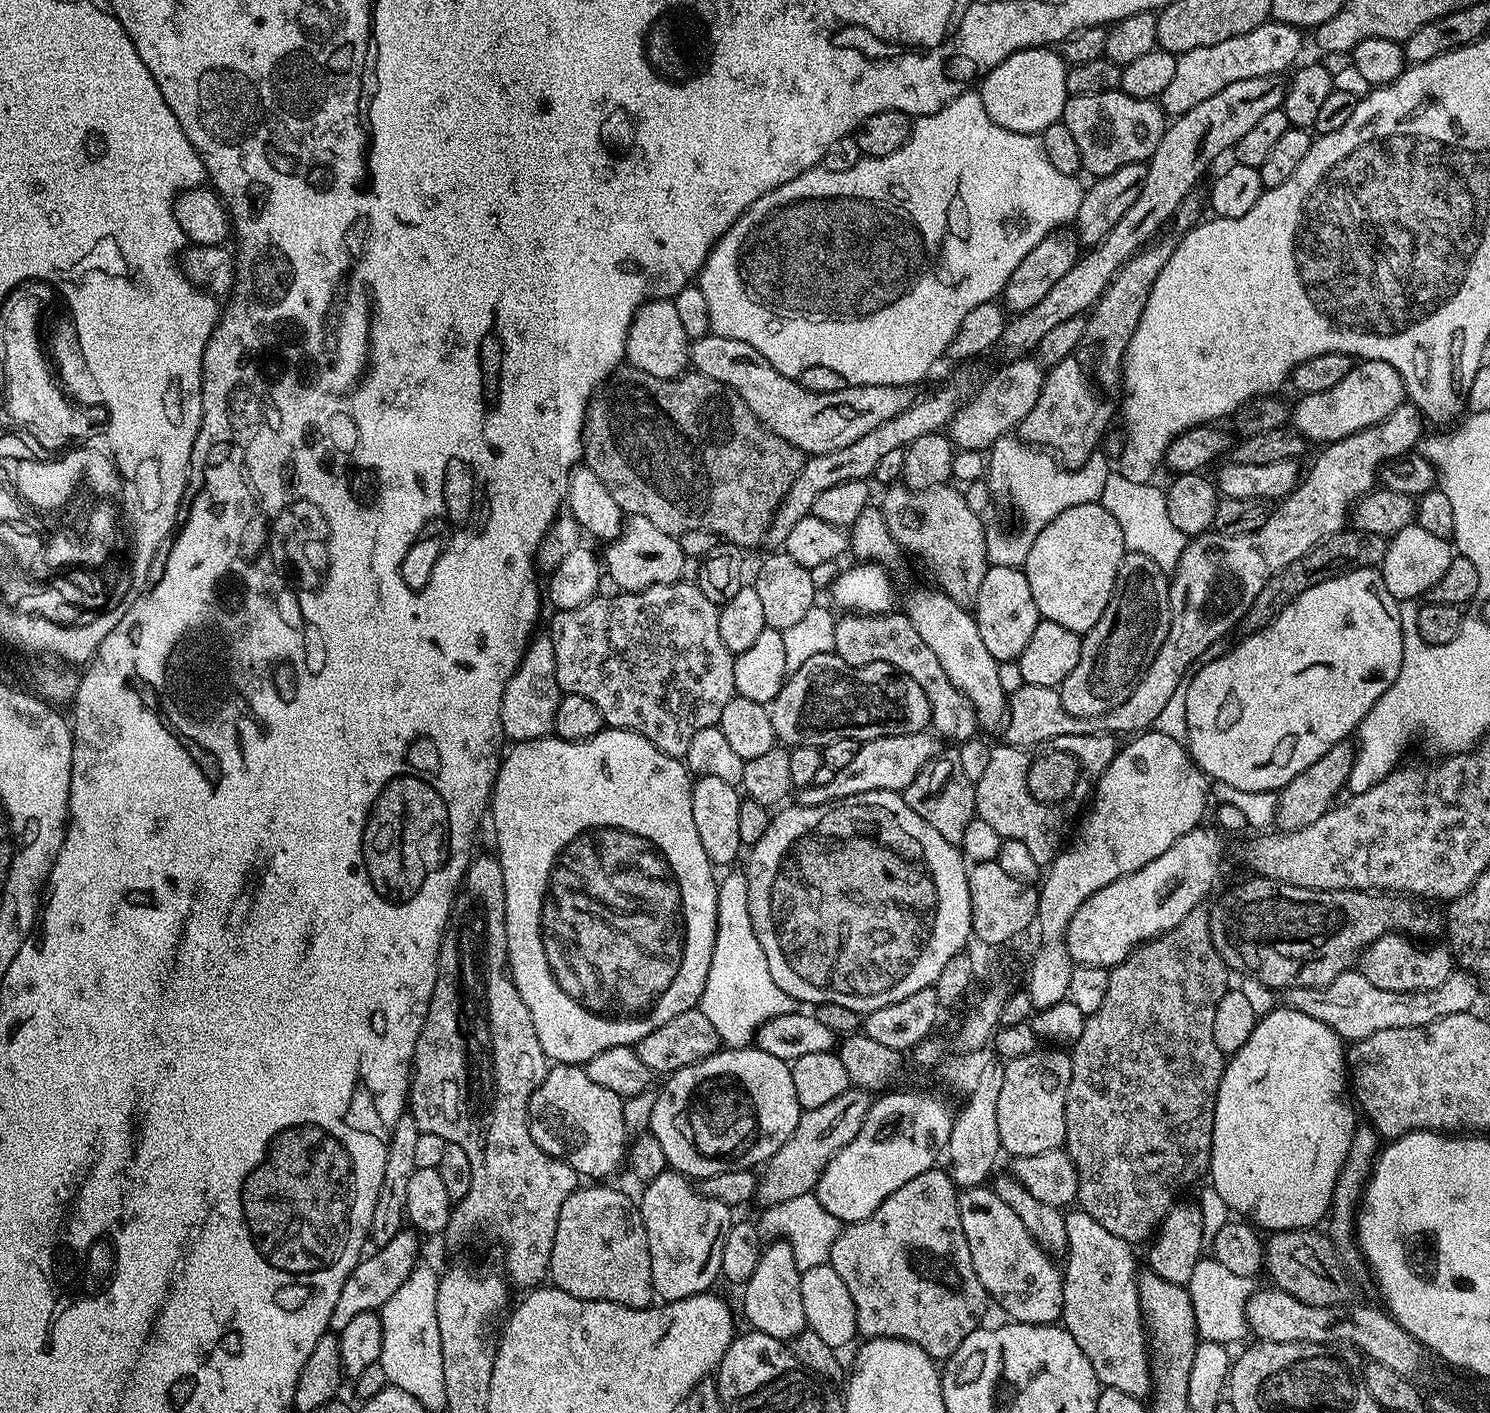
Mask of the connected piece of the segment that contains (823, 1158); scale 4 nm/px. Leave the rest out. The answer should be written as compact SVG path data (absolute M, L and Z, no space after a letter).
M850 1086L838 1094L838 1098L822 1106L803 1109L798 1126L794 1126L794 1134L790 1134L785 1144L763 1165L756 1182L755 1199L761 1200L761 1205L771 1206L778 1202L790 1202L790 1198L802 1198L802 1194L812 1192L830 1158L834 1158L842 1146L854 1142L854 1134L862 1130L862 1122L872 1102L873 1097L865 1089Z

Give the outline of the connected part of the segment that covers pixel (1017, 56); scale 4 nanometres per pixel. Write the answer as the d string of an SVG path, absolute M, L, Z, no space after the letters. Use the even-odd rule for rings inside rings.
M1051 47L1027 48L1016 51L1009 58L1003 59L979 83L978 91L983 106L986 107L987 114L994 120L995 124L1002 126L1003 129L1013 130L1015 133L1042 134L1046 127L1057 124L1063 119L1065 102L1069 98L1065 80L1067 69L1068 66L1061 59L1059 53Z

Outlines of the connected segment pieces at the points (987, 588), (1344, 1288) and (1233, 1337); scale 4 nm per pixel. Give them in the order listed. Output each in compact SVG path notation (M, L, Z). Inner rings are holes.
M997 564L989 566L986 578L982 578L982 586L978 590L974 605L974 615L978 634L982 634L982 643L997 662L1019 661L1022 650L1026 650L1042 619L1038 606L1034 606L1034 594L1030 594L1030 582L1026 582L1026 574L1020 568Z
M1313 1229L1273 1232L1265 1239L1264 1260L1273 1285L1308 1305L1339 1307L1351 1292L1349 1273L1329 1235Z
M1208 1258L1201 1259L1187 1282L1191 1304L1194 1306L1197 1335L1205 1342L1232 1345L1247 1337L1248 1327L1245 1318L1245 1306L1256 1291L1255 1279L1231 1273L1226 1266Z

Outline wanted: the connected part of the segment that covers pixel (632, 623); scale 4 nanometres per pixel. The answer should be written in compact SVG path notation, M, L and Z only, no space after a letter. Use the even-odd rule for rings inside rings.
M681 582L678 584L655 584L641 592L623 591L616 598L601 600L594 598L577 608L571 608L565 612L557 611L556 617L552 620L550 635L554 642L554 658L556 659L556 677L560 683L561 693L582 694L582 698L590 698L598 710L602 710L602 718L609 728L624 728L627 732L637 732L642 738L650 741L659 752L667 756L677 758L687 757L690 750L690 740L698 730L715 728L722 718L722 709L730 698L736 695L734 686L734 653L726 650L726 642L722 642L722 634L718 634L718 618L720 608L695 583Z

